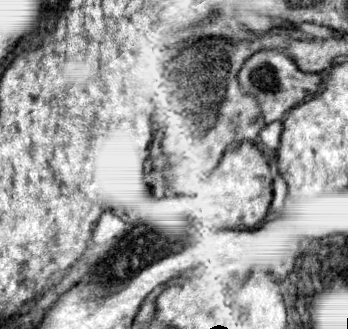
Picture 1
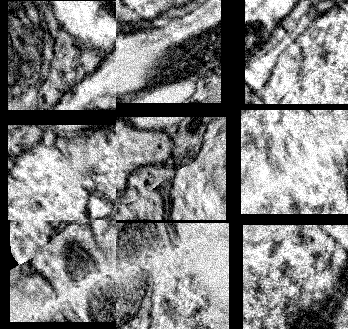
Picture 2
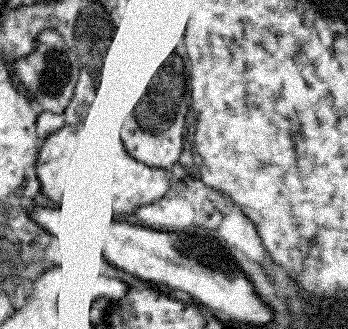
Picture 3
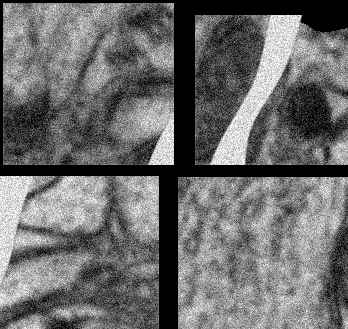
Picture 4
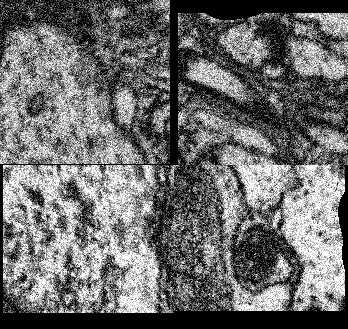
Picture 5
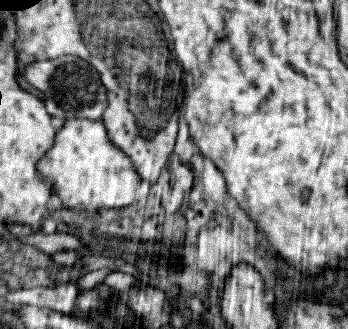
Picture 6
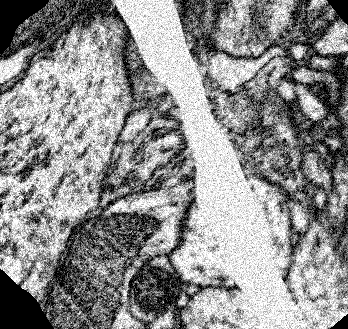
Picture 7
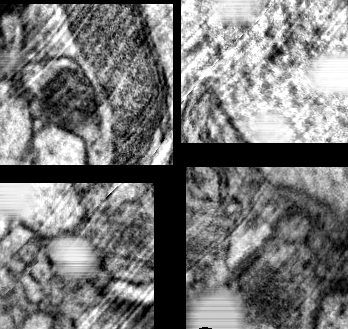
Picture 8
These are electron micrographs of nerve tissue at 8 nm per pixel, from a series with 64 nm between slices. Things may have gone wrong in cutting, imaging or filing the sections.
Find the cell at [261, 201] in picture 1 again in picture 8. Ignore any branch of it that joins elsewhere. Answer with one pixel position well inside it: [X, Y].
[41, 190]

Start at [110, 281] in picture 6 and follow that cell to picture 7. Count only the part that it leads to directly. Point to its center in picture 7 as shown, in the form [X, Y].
[313, 108]

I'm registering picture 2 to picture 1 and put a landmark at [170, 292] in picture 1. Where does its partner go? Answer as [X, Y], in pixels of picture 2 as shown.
[180, 2]

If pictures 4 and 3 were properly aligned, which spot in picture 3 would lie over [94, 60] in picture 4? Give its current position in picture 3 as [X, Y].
[243, 218]

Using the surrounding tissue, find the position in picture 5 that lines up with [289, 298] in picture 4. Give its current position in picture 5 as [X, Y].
[116, 184]

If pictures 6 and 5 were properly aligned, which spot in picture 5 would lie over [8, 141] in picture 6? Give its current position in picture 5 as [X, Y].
[323, 210]

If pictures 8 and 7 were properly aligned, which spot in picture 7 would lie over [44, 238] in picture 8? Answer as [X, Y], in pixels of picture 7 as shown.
[288, 193]

